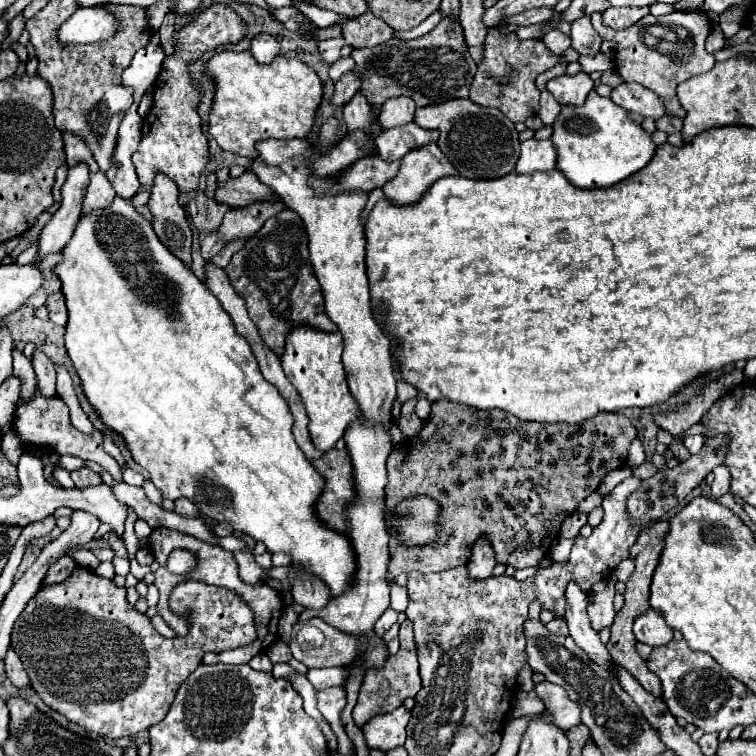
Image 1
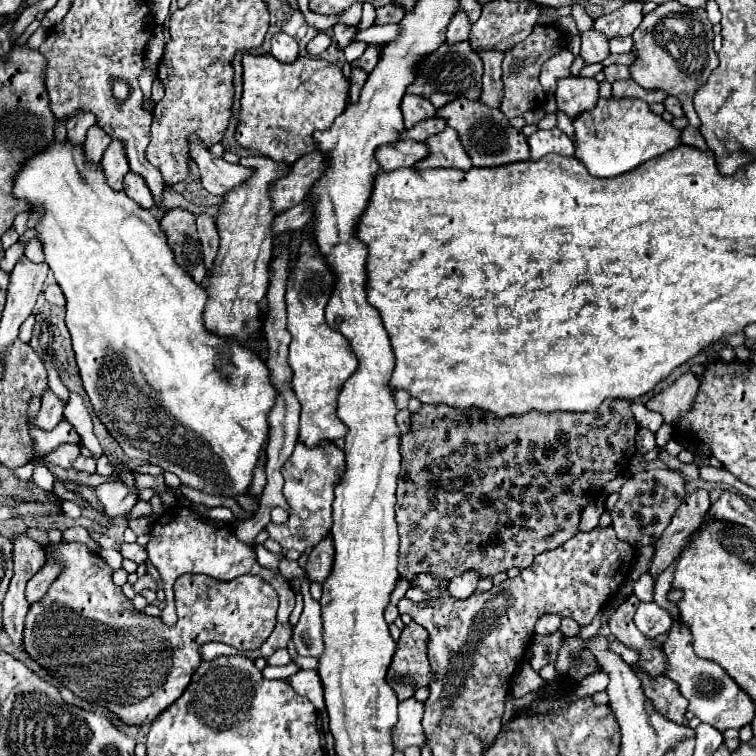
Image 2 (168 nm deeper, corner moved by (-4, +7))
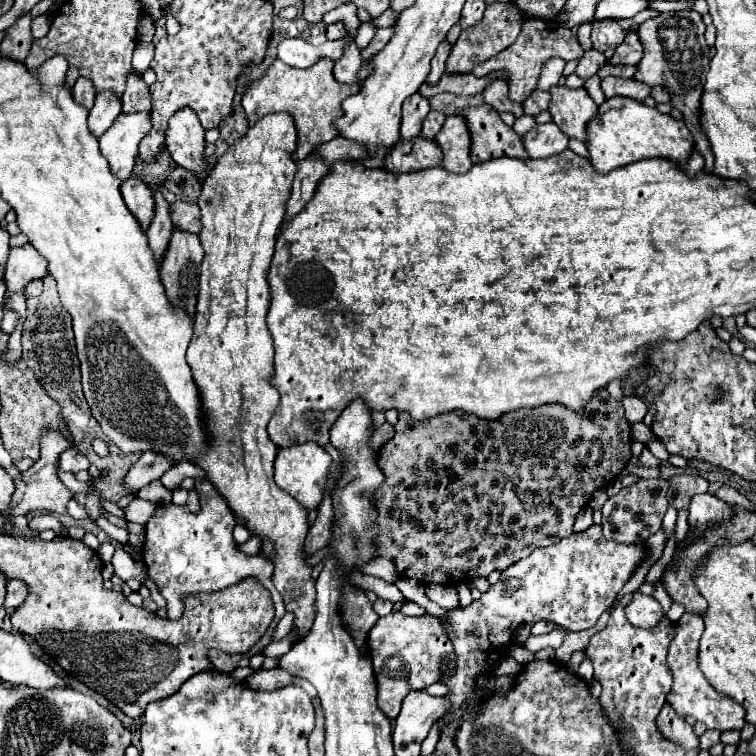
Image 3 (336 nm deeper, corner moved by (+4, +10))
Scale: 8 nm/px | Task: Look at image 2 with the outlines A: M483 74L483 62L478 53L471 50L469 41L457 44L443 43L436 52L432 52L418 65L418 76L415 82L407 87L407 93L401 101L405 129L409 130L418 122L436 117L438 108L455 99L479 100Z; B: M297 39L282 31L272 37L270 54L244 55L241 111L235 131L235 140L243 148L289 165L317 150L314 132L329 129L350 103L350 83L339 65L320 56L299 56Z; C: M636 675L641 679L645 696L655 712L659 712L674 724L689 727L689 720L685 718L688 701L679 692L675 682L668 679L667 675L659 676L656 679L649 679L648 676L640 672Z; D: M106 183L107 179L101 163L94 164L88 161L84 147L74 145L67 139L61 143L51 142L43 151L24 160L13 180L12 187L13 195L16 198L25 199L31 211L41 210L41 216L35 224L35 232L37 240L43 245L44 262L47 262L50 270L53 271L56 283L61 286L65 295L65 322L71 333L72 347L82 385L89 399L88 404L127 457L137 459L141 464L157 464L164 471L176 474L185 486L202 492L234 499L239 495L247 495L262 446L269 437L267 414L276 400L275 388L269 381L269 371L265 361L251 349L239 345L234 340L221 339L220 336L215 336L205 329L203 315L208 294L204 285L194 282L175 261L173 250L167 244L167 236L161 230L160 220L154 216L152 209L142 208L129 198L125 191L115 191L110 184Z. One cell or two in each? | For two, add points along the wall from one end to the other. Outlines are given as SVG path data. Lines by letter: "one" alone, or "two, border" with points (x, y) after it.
A: two, border (407, 93), (415, 93), (424, 97), (436, 109)
B: two, border (271, 53), (275, 58), (285, 63), (300, 57)
C: one
D: one

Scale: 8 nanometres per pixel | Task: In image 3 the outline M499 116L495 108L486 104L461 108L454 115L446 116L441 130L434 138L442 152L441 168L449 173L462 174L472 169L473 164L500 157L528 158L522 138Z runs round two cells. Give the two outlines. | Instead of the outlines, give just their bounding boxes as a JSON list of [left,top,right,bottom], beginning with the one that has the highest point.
[[454,105,528,164],[434,115,472,173]]

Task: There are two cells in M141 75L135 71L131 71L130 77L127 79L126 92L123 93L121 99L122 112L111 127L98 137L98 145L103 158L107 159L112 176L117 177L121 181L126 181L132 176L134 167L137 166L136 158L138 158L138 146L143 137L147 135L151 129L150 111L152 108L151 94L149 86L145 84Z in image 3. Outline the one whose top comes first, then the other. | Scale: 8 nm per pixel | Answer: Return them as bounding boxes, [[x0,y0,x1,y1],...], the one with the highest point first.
[[121,71,152,114],[98,112,151,181]]

